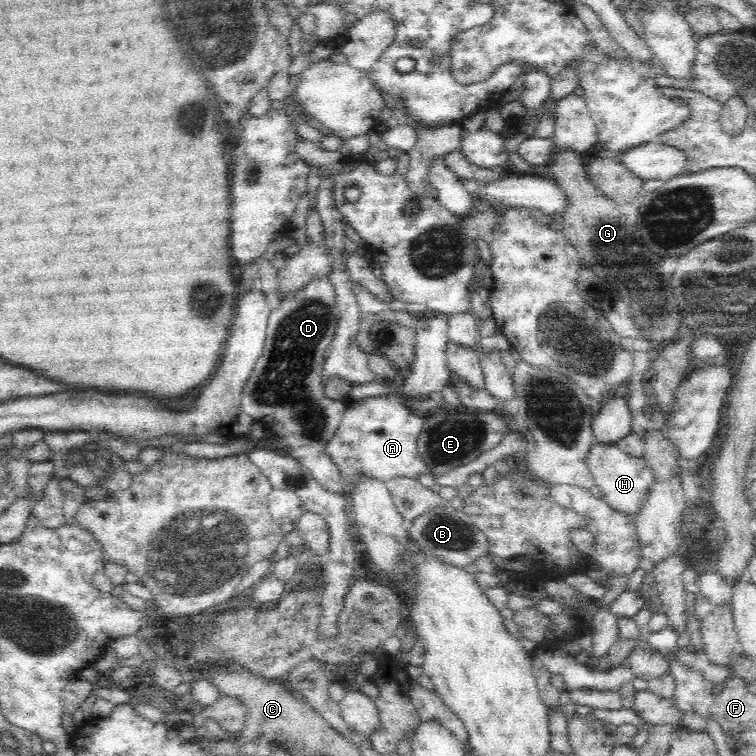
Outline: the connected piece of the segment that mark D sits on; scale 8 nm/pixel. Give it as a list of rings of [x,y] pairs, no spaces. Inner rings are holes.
[[[329,277],[312,279],[293,295],[288,295],[279,302],[272,301],[267,318],[267,329],[262,356],[258,357],[254,370],[248,377],[241,394],[243,414],[261,421],[269,437],[284,439],[290,448],[290,456],[300,463],[302,468],[312,472],[318,485],[349,498],[351,487],[342,479],[340,469],[326,453],[326,443],[334,436],[340,424],[344,403],[326,398],[322,380],[322,365],[334,340],[337,330],[338,305],[335,301],[334,285]]]

